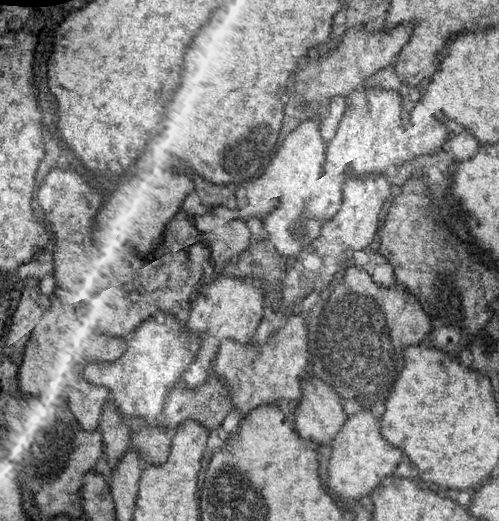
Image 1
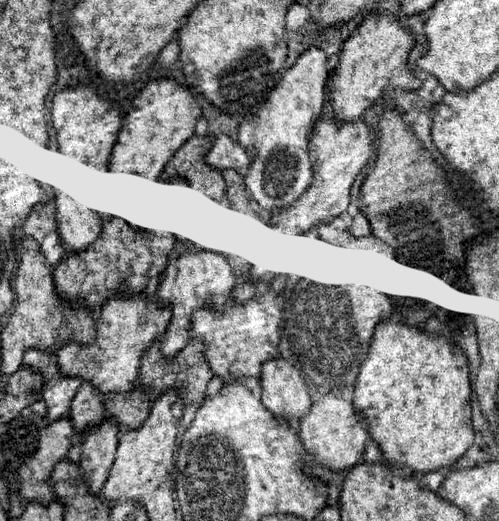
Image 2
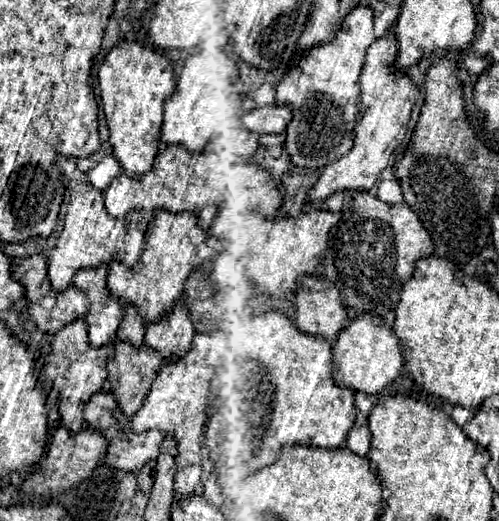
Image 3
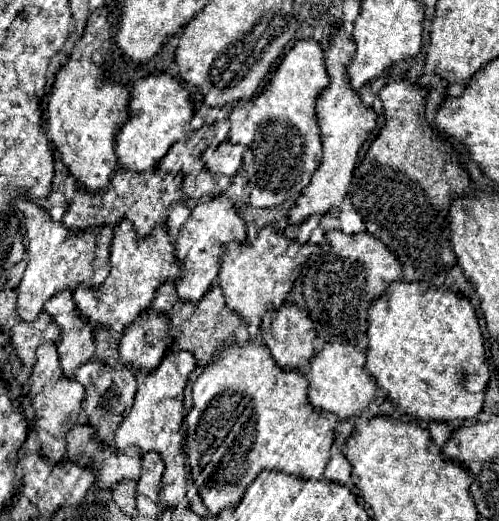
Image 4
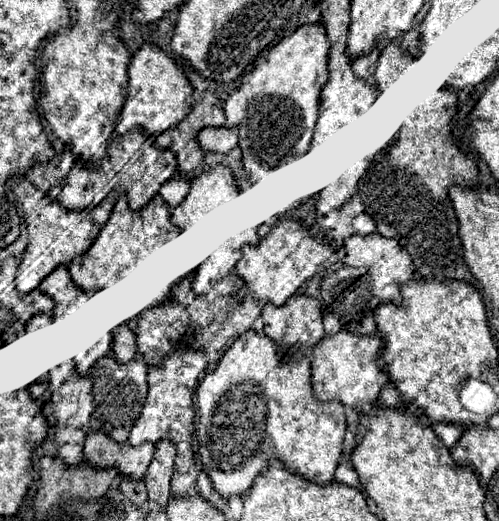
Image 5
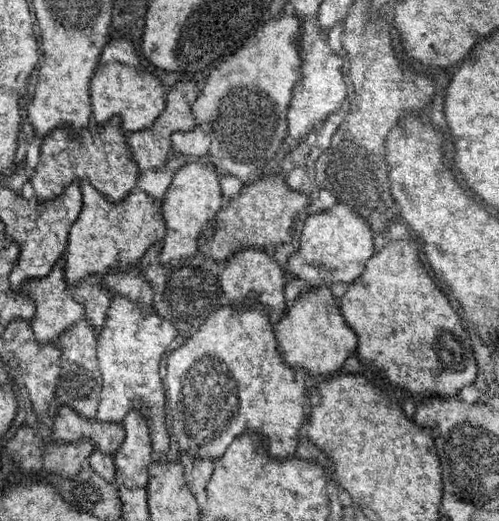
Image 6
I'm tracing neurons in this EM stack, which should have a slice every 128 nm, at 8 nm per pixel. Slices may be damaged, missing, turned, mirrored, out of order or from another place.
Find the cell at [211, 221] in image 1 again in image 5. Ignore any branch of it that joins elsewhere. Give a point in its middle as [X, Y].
[218, 139]

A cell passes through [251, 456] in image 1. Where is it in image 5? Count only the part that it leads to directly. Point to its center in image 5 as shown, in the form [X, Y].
[257, 404]

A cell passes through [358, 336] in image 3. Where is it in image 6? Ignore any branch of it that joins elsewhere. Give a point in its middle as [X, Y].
[313, 335]

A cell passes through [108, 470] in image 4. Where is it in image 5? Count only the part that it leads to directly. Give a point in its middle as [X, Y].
[99, 449]

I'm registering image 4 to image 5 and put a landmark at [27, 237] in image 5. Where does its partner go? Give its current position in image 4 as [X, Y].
[33, 245]

